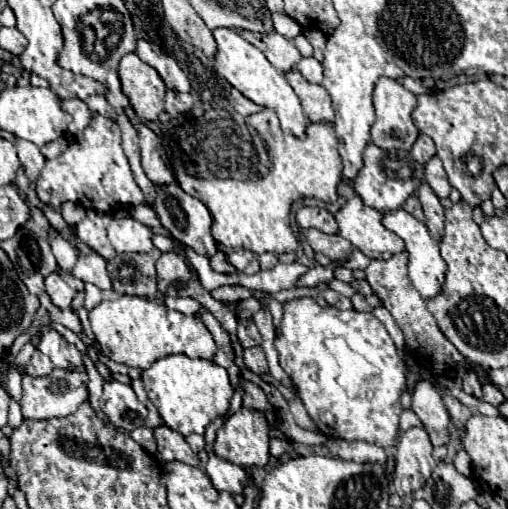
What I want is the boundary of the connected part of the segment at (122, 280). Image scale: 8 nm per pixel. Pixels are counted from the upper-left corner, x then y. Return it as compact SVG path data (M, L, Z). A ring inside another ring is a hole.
M160 250L146 254L118 254L108 262L108 274L112 290L116 294L138 294L150 299L162 298L156 286L154 264L160 258ZM152 256L152 258L150 258Z

